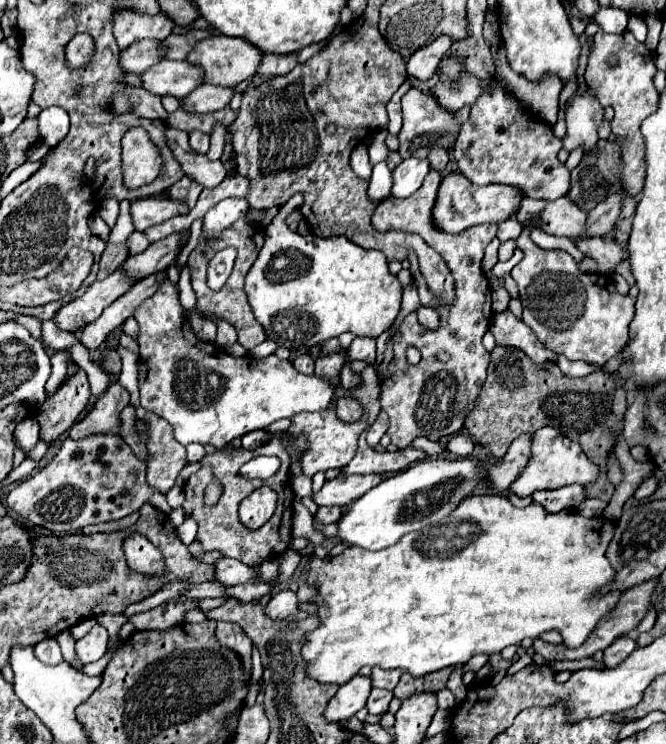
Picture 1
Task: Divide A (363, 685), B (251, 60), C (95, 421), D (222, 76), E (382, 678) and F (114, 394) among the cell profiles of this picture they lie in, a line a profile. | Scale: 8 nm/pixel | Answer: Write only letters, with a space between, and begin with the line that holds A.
A
B D
C F
E

